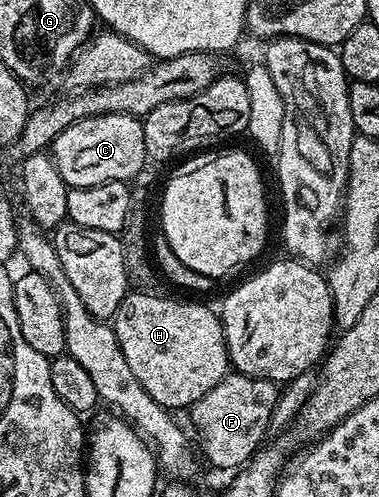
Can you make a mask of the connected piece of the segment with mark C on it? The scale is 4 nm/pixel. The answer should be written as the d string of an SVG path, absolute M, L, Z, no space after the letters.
M103 114L95 118L83 118L67 126L67 130L63 130L63 134L53 140L51 155L59 170L59 178L63 178L63 182L70 188L90 188L112 180L132 181L132 176L139 175L141 167L147 164L141 120L127 114Z

